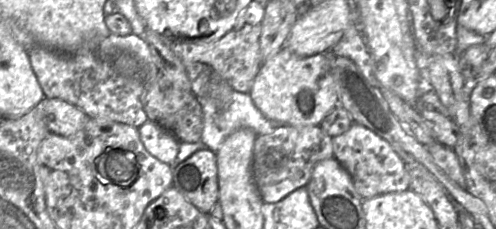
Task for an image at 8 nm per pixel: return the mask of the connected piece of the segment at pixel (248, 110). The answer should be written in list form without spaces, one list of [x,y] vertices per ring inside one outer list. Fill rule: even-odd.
[[[234,90],[232,95],[232,103],[226,110],[220,110],[216,106],[213,98],[210,95],[197,97],[197,99],[198,102],[200,103],[203,113],[203,131],[201,141],[196,143],[181,142],[178,155],[175,161],[170,165],[173,169],[181,162],[189,158],[196,151],[201,150],[203,148],[208,148],[209,150],[215,152],[216,154],[216,152],[219,150],[224,140],[230,134],[241,128],[250,128],[257,134],[257,136],[260,136],[272,133],[277,128],[277,126],[281,125],[276,124],[267,119],[257,109],[257,107],[255,106],[250,97],[250,94],[248,93],[241,93]]]

